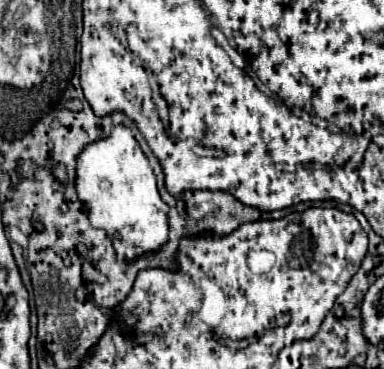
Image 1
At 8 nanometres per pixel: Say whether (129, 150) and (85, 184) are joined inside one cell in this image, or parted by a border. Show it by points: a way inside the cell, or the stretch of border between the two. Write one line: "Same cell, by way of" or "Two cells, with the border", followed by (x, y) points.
Same cell, by way of (126, 144)

